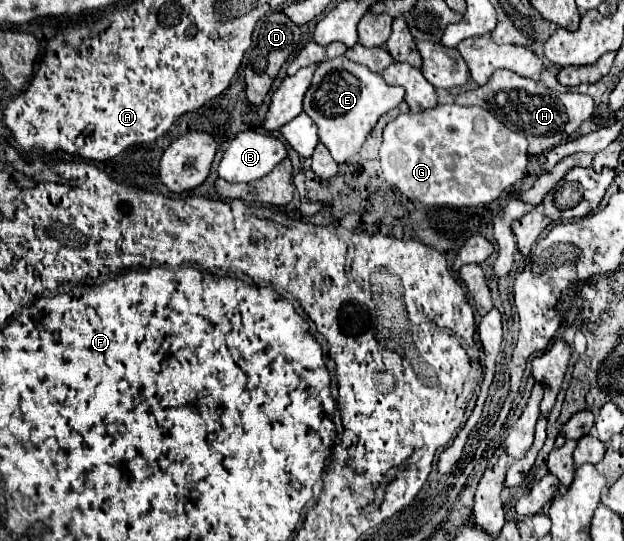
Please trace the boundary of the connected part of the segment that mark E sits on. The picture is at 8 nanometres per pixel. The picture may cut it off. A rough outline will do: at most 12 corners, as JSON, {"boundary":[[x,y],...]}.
{"boundary":[[338,56],[304,96],[342,164],[360,152],[402,86]]}

